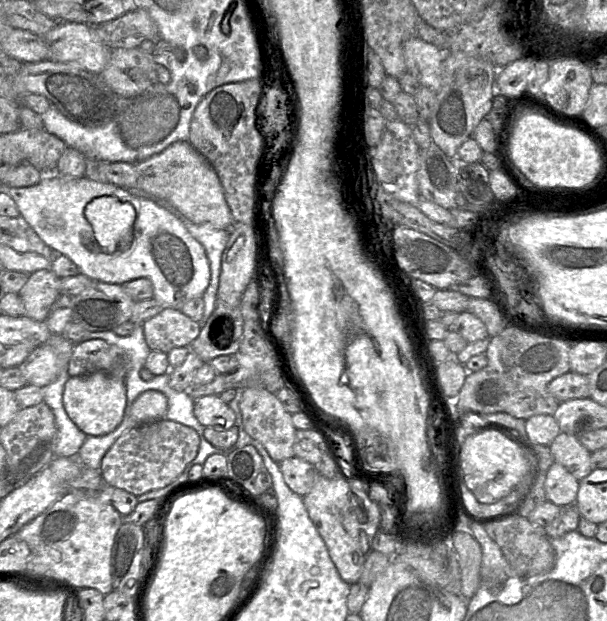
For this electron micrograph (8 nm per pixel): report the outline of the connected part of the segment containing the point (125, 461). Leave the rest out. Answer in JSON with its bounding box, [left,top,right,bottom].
[100,419,198,496]

